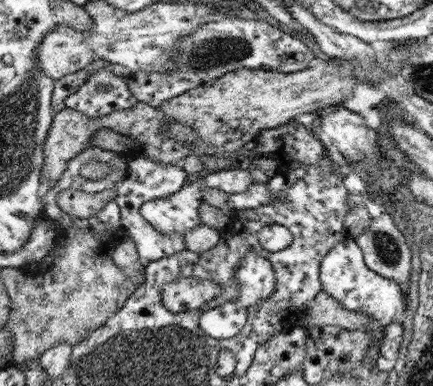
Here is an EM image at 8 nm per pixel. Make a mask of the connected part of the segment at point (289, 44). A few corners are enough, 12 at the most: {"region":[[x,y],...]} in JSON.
{"region":[[259,17],[214,18],[185,35],[164,73],[104,59],[55,81],[53,113],[101,68],[160,106],[229,71],[302,71],[316,58]]}

